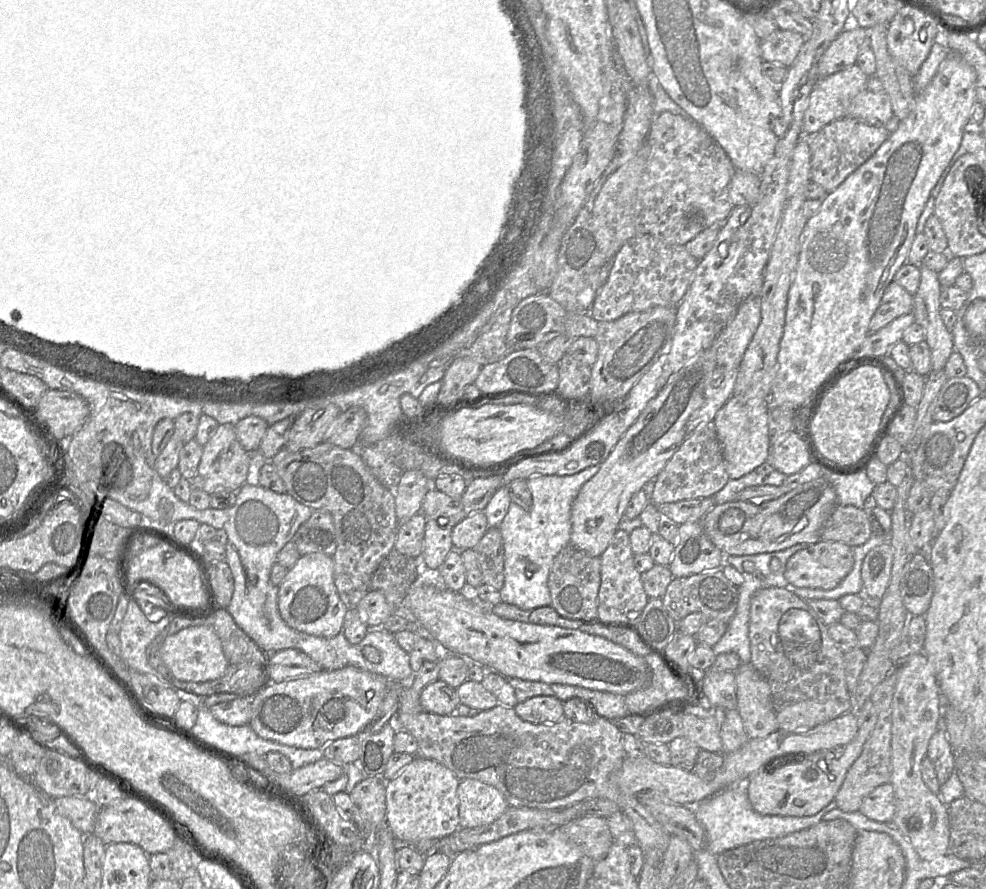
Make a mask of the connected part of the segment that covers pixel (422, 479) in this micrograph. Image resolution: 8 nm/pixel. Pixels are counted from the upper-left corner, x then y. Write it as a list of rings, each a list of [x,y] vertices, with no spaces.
[[[418,470],[402,473],[398,487],[394,491],[395,511],[398,525],[421,510],[426,493],[430,490],[430,480]]]

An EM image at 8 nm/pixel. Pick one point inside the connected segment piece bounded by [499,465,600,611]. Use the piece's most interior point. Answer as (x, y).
(536, 533)

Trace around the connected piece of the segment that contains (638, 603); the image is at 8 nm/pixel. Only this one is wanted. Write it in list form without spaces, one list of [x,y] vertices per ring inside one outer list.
[[[618,529],[607,549],[600,556],[601,584],[598,592],[597,612],[600,619],[638,624],[649,598],[644,590],[640,573],[634,567],[633,558],[629,534]]]

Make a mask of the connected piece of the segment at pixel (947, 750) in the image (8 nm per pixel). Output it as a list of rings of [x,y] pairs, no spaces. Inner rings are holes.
[[[942,726],[929,740],[926,756],[935,768],[939,784],[944,784],[954,771],[954,755]]]

